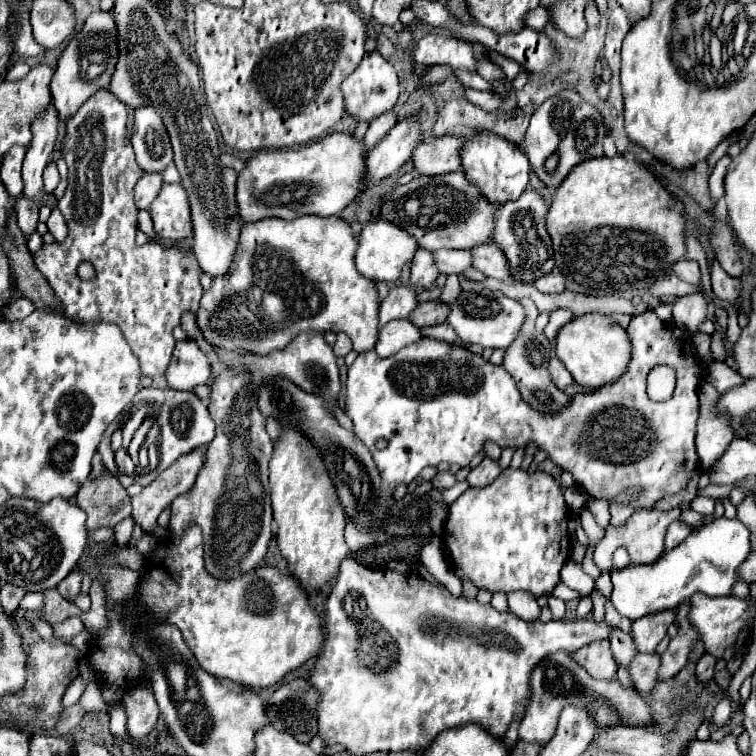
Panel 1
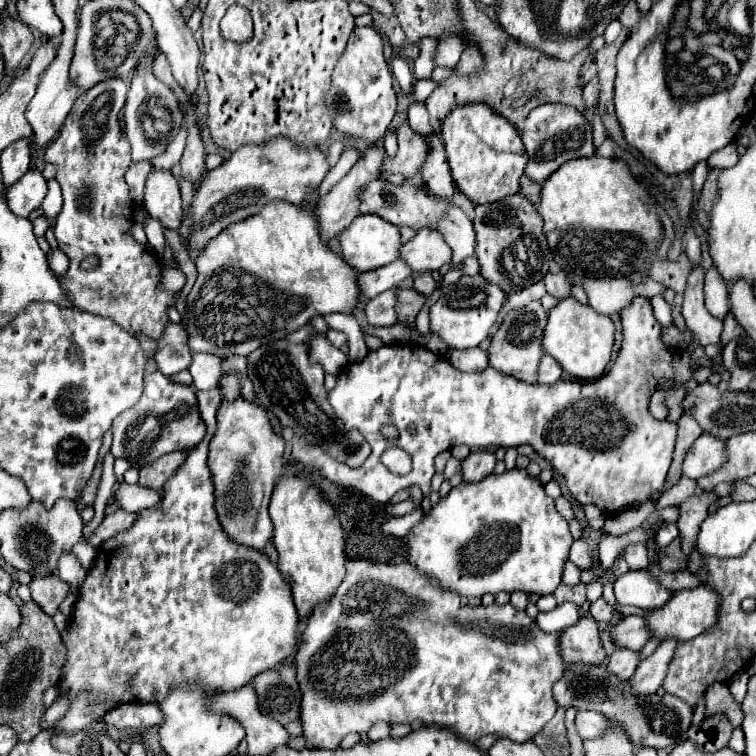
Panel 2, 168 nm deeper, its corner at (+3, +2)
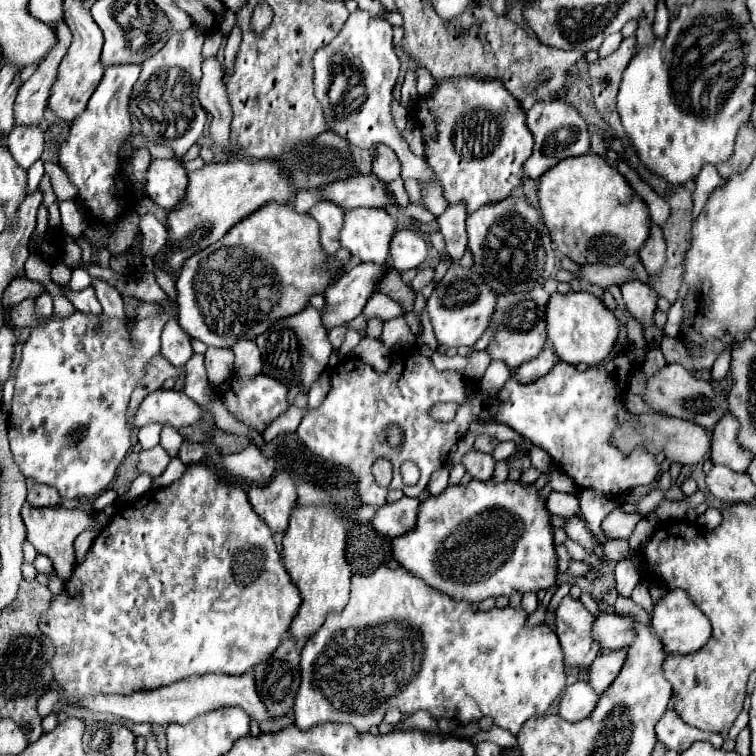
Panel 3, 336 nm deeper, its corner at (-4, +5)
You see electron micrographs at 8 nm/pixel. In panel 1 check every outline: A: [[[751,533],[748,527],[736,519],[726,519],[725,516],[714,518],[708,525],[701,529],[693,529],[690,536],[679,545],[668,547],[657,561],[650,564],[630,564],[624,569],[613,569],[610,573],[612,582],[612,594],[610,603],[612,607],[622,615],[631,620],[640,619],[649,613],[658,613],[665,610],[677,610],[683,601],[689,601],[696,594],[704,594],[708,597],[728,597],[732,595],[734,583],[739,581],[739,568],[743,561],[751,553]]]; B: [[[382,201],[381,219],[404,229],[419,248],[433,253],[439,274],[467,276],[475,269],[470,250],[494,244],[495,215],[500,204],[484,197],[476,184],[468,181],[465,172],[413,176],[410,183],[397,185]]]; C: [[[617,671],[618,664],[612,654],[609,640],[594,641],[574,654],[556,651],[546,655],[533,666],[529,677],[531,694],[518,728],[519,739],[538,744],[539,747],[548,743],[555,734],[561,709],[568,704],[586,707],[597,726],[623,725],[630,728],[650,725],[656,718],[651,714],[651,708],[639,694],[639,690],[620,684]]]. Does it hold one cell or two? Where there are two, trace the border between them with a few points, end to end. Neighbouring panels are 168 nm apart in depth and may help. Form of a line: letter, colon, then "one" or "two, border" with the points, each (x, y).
A: one
B: two, border (469, 250), (441, 248), (433, 253)
C: two, border (571, 654), (571, 657), (594, 678), (601, 680), (616, 678)

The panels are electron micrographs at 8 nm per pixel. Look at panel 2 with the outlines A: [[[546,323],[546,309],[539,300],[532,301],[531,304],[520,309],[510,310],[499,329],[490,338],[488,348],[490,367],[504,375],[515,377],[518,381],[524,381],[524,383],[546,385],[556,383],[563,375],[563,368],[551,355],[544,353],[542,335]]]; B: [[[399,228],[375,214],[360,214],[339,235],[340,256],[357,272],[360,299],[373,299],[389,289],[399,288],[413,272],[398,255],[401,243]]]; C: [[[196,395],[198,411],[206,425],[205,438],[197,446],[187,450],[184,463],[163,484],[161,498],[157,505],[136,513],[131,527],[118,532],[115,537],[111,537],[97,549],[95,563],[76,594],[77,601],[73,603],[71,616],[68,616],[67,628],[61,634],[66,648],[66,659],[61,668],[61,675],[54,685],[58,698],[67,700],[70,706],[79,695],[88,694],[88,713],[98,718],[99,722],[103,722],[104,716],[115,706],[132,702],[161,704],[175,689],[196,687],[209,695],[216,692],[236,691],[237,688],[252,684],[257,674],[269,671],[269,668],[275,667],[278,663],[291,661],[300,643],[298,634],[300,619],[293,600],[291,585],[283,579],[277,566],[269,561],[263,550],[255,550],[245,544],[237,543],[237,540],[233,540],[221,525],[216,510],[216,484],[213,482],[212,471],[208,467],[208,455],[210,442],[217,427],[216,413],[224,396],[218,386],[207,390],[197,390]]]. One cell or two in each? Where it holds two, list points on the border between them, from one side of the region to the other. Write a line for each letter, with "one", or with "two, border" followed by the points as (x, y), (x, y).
A: two, border (544, 353), (540, 357), (536, 368), (535, 377), (537, 382)
B: two, border (400, 258), (370, 270), (357, 272)
C: one

